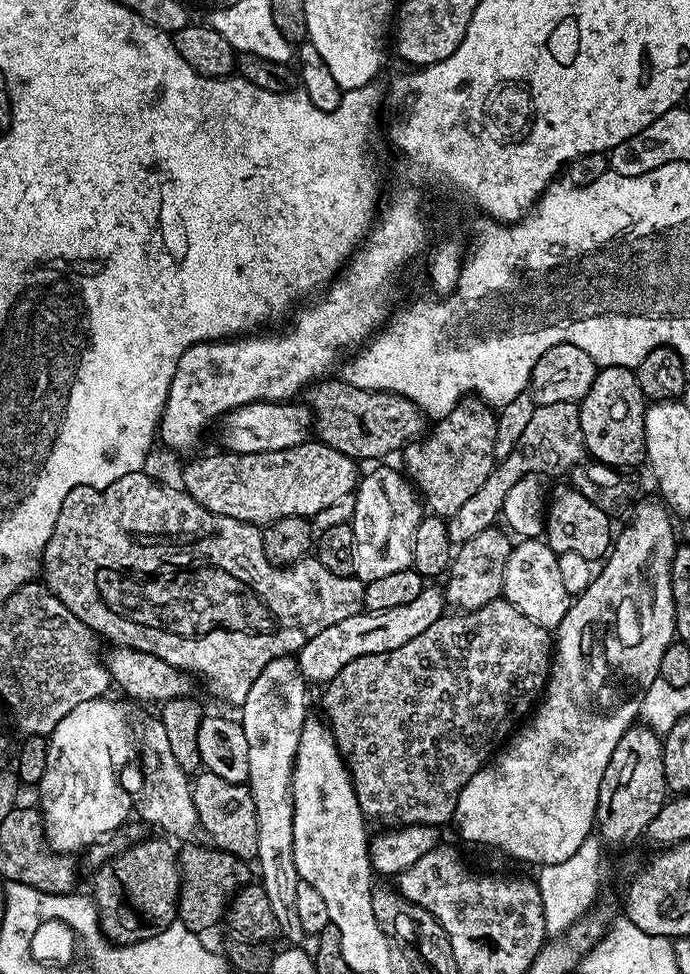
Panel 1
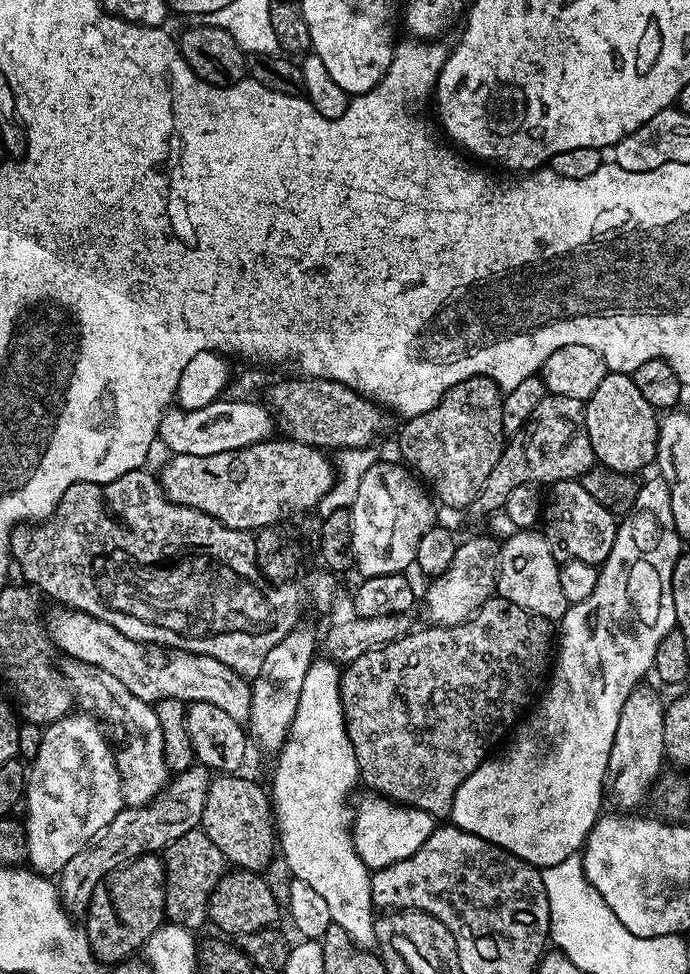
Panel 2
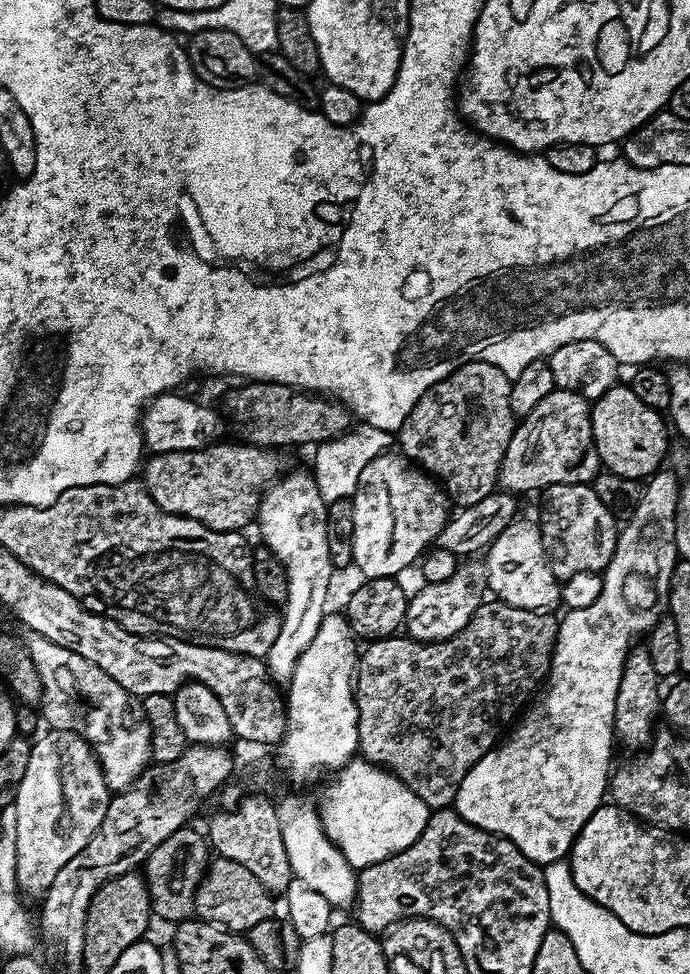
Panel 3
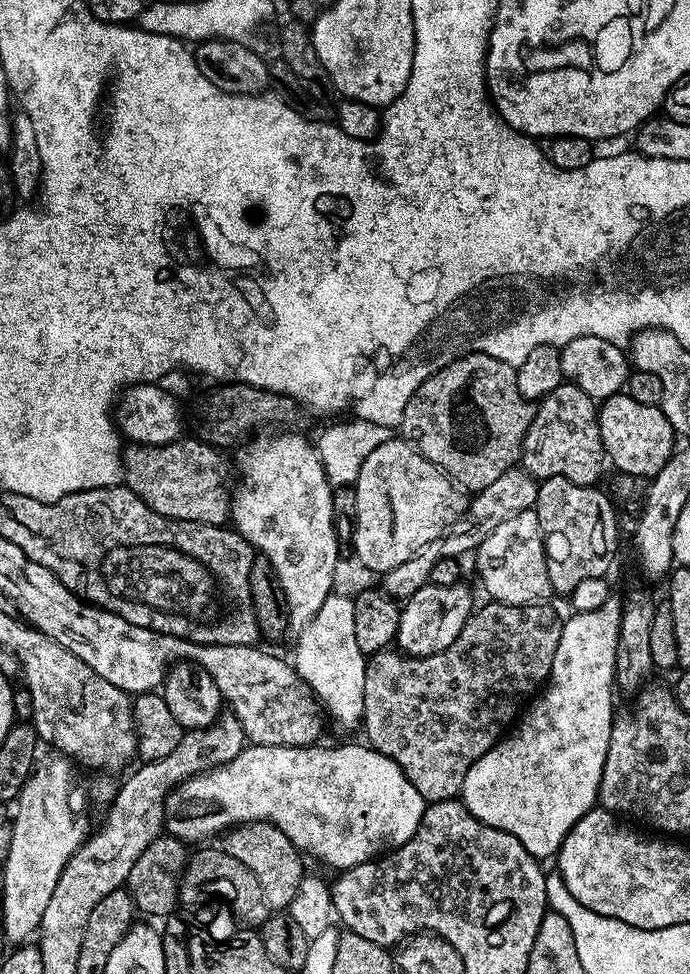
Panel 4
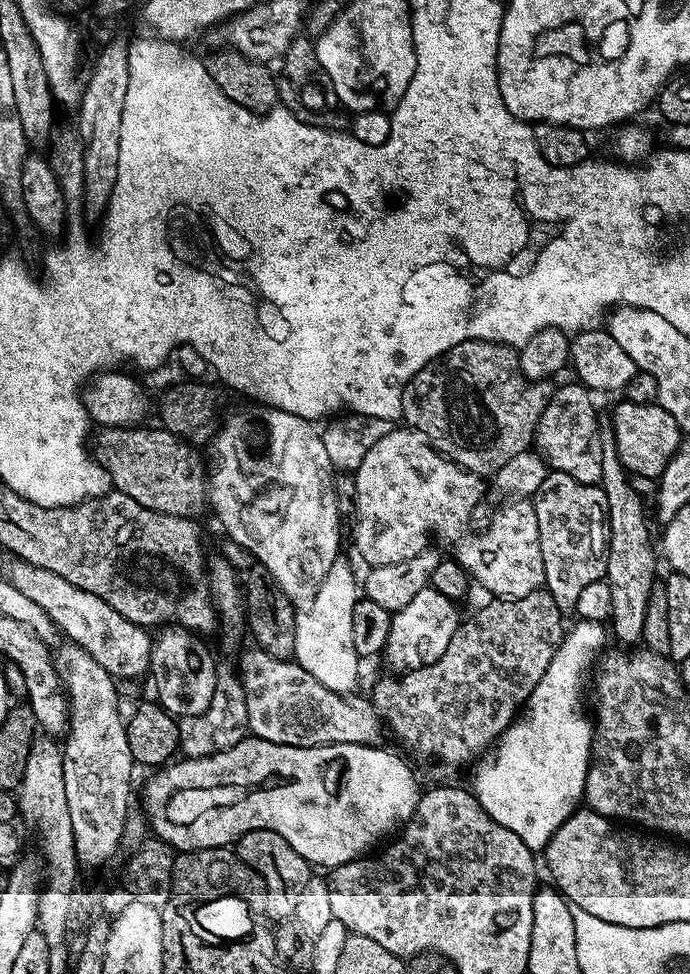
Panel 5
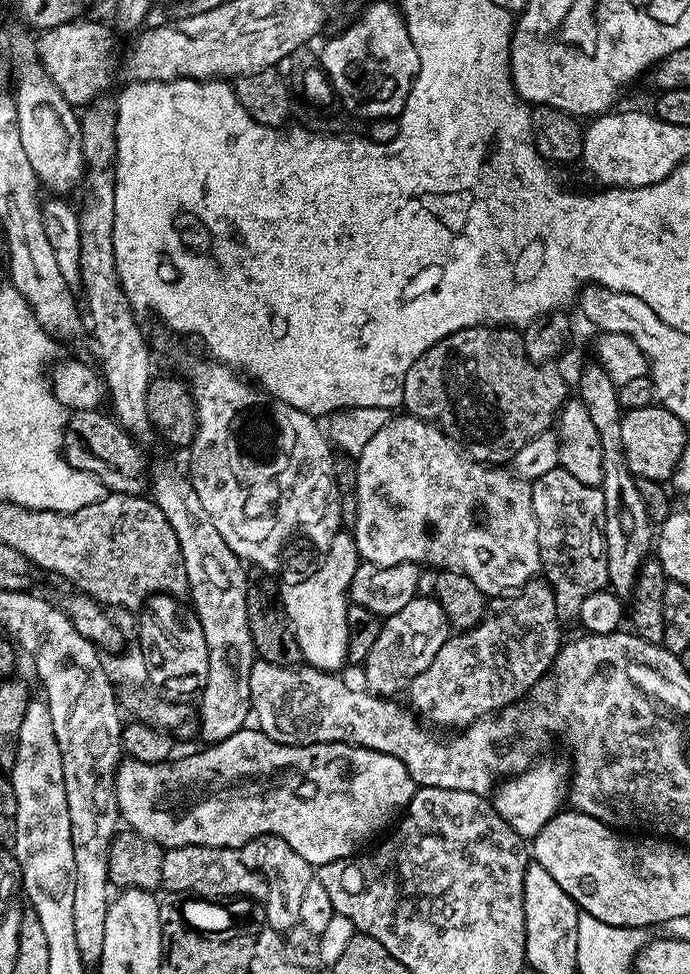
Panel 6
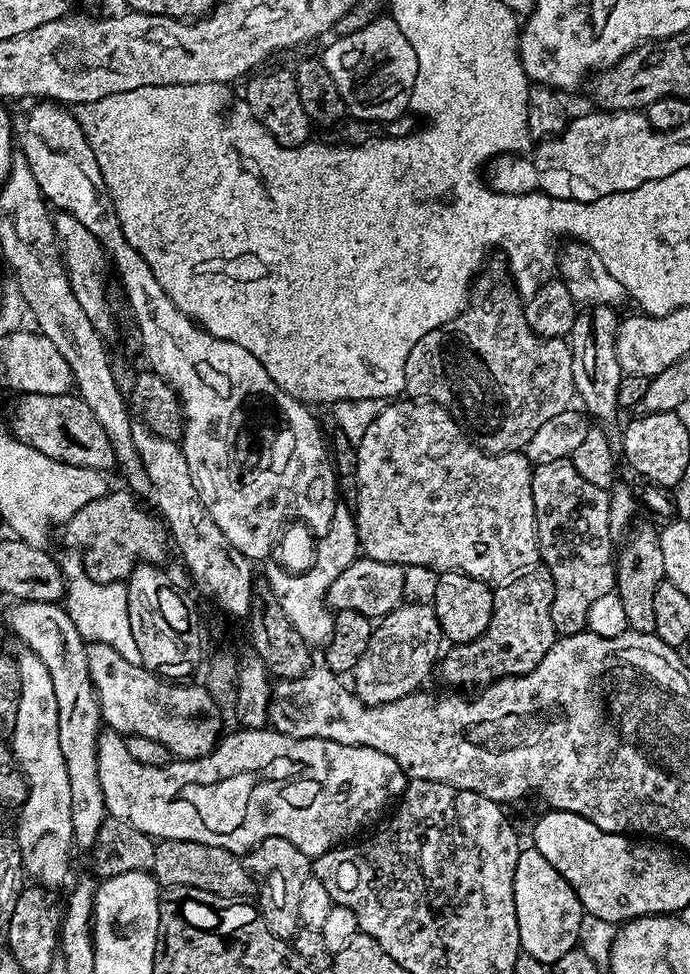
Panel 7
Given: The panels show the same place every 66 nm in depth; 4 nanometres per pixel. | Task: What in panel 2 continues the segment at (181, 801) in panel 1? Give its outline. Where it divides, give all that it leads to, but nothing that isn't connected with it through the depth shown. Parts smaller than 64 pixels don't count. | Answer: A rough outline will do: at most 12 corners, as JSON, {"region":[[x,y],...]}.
{"region":[[79,662],[66,676],[79,703],[120,740],[125,805],[168,787],[162,725],[114,674]]}

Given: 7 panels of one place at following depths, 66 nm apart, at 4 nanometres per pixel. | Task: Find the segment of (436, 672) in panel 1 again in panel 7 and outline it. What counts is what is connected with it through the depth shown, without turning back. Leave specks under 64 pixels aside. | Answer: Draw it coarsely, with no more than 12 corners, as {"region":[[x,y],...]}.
{"region":[[543,566],[493,591],[490,626],[449,647],[453,689],[525,676],[558,633]]}

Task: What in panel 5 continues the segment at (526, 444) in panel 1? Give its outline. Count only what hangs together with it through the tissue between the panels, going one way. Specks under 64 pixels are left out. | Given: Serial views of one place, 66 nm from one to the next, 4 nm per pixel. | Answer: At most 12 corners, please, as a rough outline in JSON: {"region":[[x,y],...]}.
{"region":[[579,382],[548,398],[535,451],[583,484],[602,478],[601,417]]}

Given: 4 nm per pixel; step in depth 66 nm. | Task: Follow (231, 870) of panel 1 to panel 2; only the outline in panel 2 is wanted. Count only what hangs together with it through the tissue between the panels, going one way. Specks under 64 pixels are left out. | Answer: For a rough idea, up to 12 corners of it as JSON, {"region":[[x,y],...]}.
{"region":[[199,827],[169,844],[164,914],[197,930],[209,923],[227,858]]}

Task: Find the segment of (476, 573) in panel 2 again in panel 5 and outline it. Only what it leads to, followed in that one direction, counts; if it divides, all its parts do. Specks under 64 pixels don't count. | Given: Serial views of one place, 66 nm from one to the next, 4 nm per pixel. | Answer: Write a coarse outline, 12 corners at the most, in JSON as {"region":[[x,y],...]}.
{"region":[[431,586],[392,617],[382,660],[403,674],[438,662],[462,623]]}

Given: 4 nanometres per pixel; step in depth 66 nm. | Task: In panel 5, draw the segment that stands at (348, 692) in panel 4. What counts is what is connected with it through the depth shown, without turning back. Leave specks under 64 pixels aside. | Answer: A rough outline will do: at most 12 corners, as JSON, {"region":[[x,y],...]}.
{"region":[[338,558],[296,613],[294,660],[351,693],[358,583]]}

